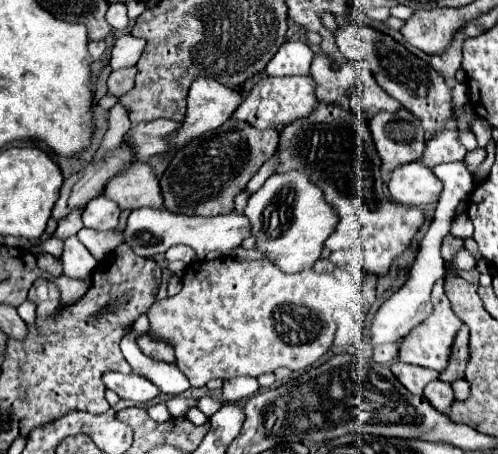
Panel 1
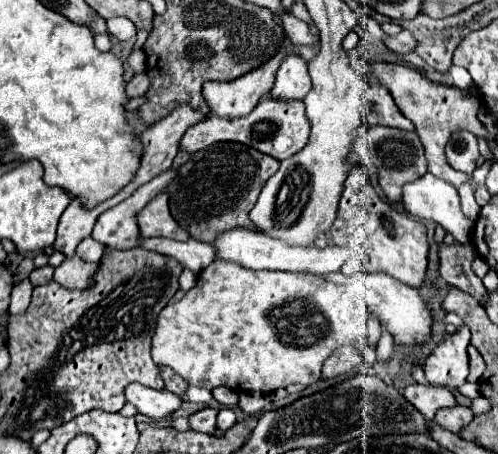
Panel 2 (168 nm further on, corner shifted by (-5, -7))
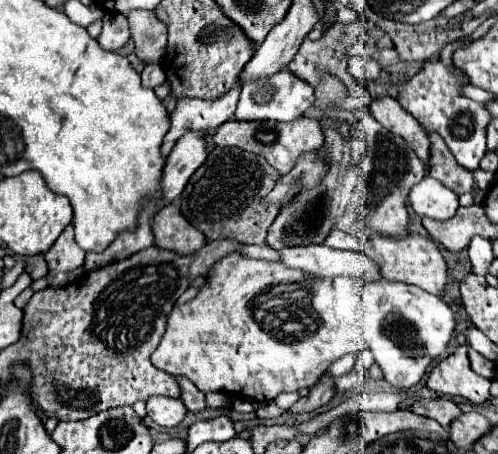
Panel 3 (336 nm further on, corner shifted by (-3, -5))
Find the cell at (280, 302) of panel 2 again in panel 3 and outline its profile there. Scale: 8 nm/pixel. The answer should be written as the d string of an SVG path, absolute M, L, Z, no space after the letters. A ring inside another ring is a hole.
M233 253L233 255L229 255L229 257L225 257L225 259L221 259L215 267L213 267L213 271L211 271L211 275L207 277L207 283L201 287L201 291L197 293L197 297L191 301L191 303L185 303L185 305L177 305L173 311L175 313L171 313L171 317L169 317L169 323L167 323L167 331L165 331L165 335L163 335L163 339L161 339L161 343L159 343L159 347L153 351L153 355L151 355L151 363L157 367L157 369L161 369L161 371L165 371L165 373L169 373L169 375L181 375L181 377L187 377L191 383L195 383L195 387L197 389L201 389L203 393L209 393L209 391L223 391L223 393L231 393L231 395L239 395L239 397L247 397L247 399L255 399L255 401L271 401L271 399L275 399L279 393L285 393L285 391L299 391L299 389L303 389L303 387L313 387L317 381L319 381L319 377L327 371L327 367L335 361L335 359L339 359L339 357L343 357L343 355L347 355L347 353L361 353L361 351L369 351L367 349L367 345L363 343L363 323L361 323L361 319L363 319L363 305L361 305L361 291L363 291L363 285L367 285L367 283L375 283L375 282L364 282L357 281L347 277L337 277L335 279L317 279L317 277L311 277L311 275L305 275L303 271L299 271L299 269L291 269L291 267L287 267L287 265L281 265L281 263L269 263L269 261L261 261L261 259L249 259L249 257L245 257L245 255L241 255L241 253Z

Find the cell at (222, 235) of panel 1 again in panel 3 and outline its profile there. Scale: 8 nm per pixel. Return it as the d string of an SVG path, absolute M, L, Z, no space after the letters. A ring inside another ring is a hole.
M307 245L281 249L281 263L301 269L315 277L351 277L357 281L379 281L381 273L375 261L359 251L341 251L327 245Z

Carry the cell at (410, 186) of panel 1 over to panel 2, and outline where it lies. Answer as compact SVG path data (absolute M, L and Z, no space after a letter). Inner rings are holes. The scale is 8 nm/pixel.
M427 173L425 177L419 177L411 183L407 183L403 187L403 197L401 197L401 203L405 207L407 213L411 213L413 217L417 219L431 219L435 223L439 223L447 233L451 233L459 243L469 243L471 241L471 235L473 235L473 221L465 219L465 215L461 213L461 207L459 207L459 195L457 195L457 189L447 183L447 181L441 181L437 179L435 175Z

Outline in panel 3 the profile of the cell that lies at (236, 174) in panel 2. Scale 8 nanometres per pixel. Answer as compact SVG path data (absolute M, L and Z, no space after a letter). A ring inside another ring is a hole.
M215 147L181 193L181 213L205 233L207 241L237 239L247 245L263 245L269 225L279 215L279 205L269 207L261 199L267 197L279 177L279 171L259 155L237 147Z

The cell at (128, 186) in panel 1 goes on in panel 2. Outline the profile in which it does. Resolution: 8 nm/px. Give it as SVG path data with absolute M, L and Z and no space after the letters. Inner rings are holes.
M167 193L155 195L137 213L139 231L141 231L143 237L169 237L169 239L177 239L177 241L187 241L189 233L173 221L167 201L169 201Z

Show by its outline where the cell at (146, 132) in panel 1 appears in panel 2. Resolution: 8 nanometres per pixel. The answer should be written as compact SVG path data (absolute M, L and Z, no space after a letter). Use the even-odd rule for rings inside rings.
M263 97L257 107L239 119L221 119L221 117L207 117L205 121L189 127L185 135L181 137L179 149L185 149L187 153L201 151L209 147L215 141L237 141L245 143L249 147L259 149L261 153L267 153L279 161L295 155L307 145L307 137L311 131L311 123L305 115L305 105L303 101L293 101L289 103L287 99L273 99L273 97Z

